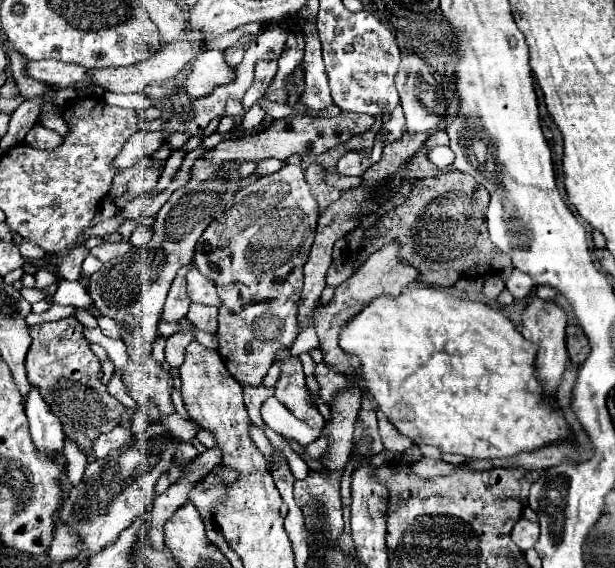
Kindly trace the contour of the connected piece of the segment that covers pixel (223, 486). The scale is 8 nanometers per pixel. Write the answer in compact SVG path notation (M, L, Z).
M215 466L205 478L201 478L189 492L189 500L195 504L203 520L213 518L213 508L221 502L225 502L231 482L235 482L239 476L237 470Z

